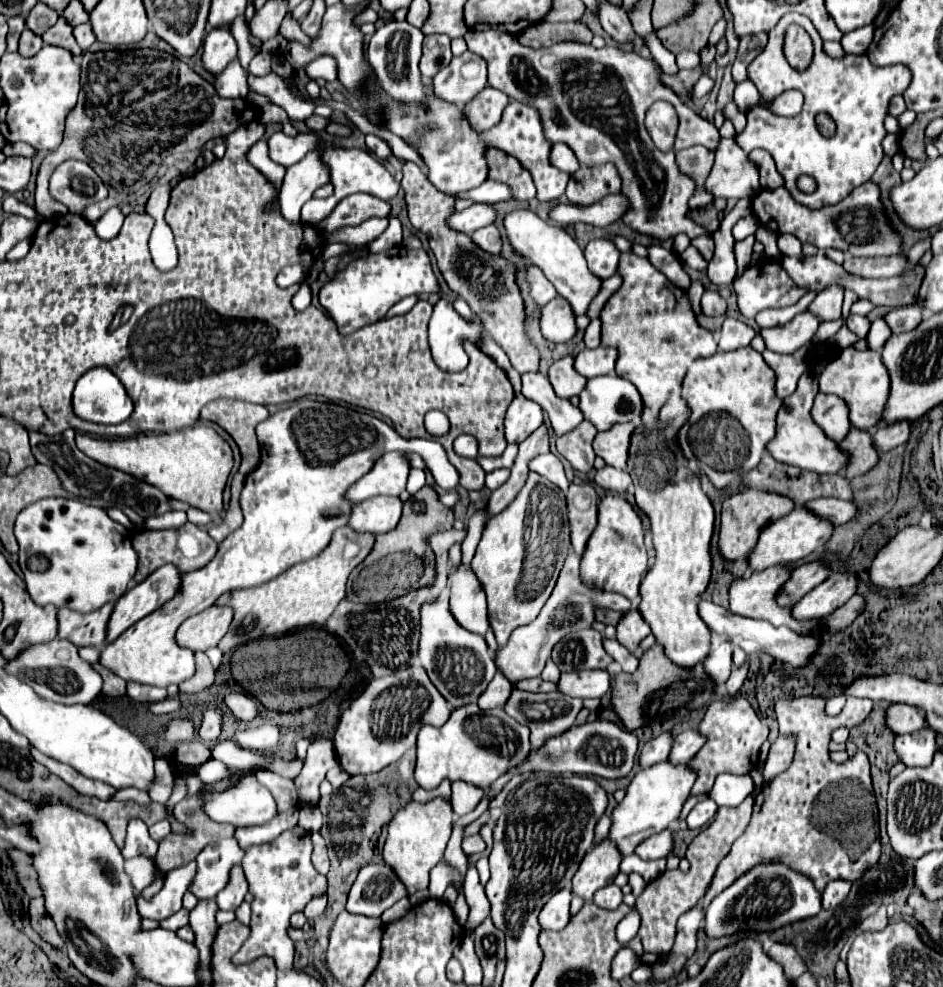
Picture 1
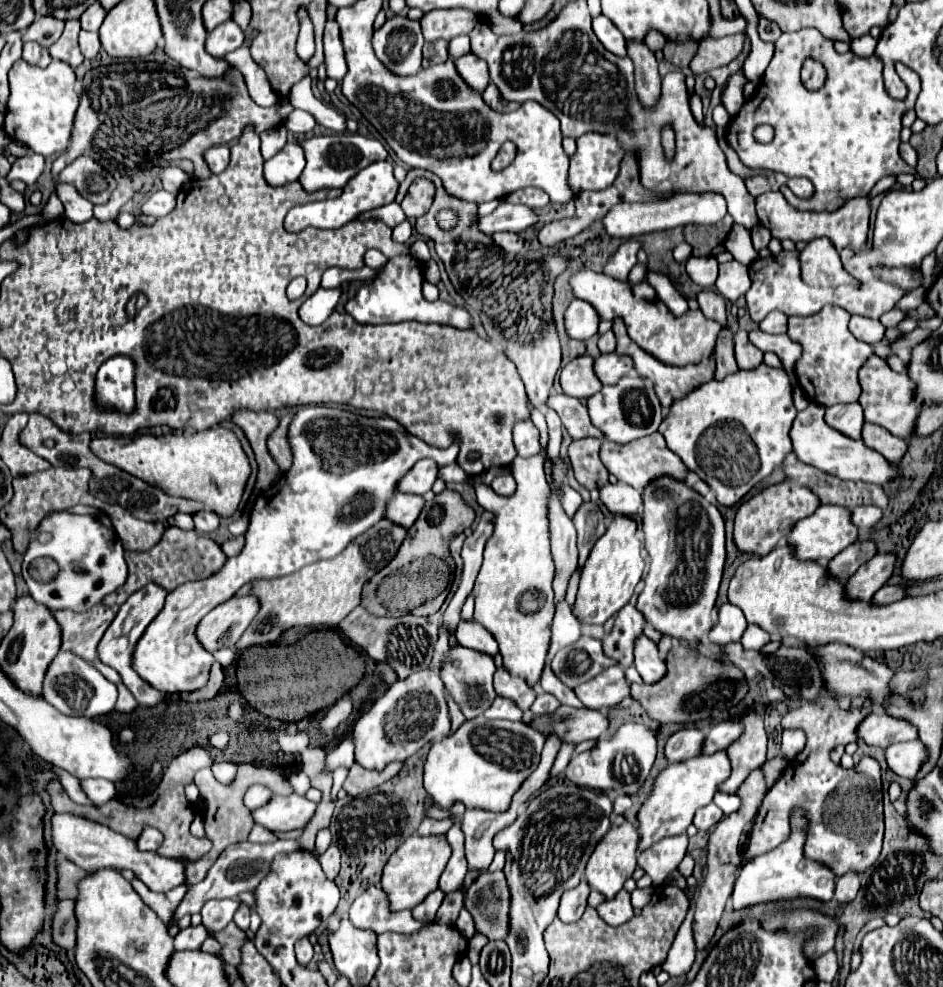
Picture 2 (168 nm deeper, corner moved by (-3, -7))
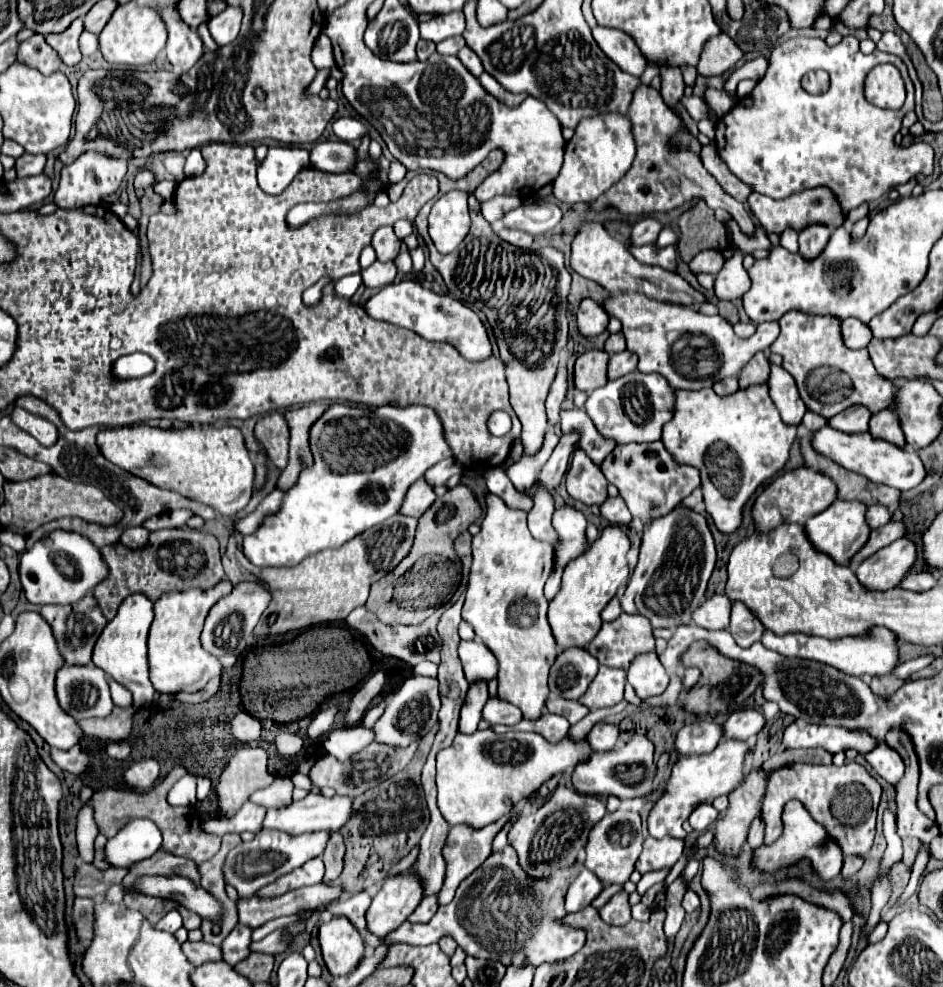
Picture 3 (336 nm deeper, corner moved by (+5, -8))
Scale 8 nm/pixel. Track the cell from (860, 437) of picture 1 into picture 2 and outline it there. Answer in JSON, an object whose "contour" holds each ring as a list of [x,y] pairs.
{"contour":[[[863,424],[863,442],[865,446],[877,450],[881,456],[889,458],[889,462],[899,462],[901,456],[905,454],[905,440],[889,434],[885,428],[875,426],[875,424]]]}

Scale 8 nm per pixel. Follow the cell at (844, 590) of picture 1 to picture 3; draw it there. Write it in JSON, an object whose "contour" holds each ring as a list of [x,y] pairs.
{"contour":[[[903,537],[891,543],[889,547],[873,553],[857,567],[857,579],[873,589],[873,591],[887,591],[901,583],[901,579],[911,571],[917,557],[917,545]]]}

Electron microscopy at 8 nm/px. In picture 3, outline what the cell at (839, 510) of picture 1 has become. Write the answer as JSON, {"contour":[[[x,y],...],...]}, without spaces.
{"contour":[[[873,505],[867,509],[867,523],[875,529],[875,527],[881,527],[885,523],[889,523],[893,517],[893,511],[889,507],[883,507],[883,505]]]}

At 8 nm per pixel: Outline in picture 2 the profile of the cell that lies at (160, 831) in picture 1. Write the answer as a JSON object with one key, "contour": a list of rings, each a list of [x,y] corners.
{"contour":[[[145,828],[137,844],[141,850],[157,850],[163,844],[163,834],[157,828]]]}

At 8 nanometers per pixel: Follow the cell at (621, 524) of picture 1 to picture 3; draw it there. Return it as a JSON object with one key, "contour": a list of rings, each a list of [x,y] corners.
{"contour":[[[607,527],[601,537],[589,547],[589,551],[573,559],[563,573],[559,593],[549,601],[549,625],[557,645],[563,647],[585,647],[589,645],[601,629],[601,611],[615,597],[617,587],[627,583],[629,539],[619,527]]]}

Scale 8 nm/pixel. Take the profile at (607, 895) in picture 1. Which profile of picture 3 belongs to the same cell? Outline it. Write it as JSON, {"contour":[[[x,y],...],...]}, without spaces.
{"contour":[[[619,891],[611,897],[611,901],[599,909],[601,917],[609,925],[627,925],[631,921],[631,905],[629,905],[629,893]]]}

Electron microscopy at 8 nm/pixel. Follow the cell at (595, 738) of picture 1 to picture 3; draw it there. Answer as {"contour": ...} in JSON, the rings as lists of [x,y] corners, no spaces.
{"contour":[[[633,733],[633,737],[613,751],[597,751],[591,755],[587,763],[581,763],[573,771],[573,785],[579,793],[585,795],[615,795],[619,799],[633,799],[633,797],[647,797],[655,791],[655,779],[657,765],[653,761],[653,743],[639,733]]]}

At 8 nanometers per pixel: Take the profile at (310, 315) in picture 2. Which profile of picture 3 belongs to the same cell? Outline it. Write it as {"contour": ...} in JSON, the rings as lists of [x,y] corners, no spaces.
{"contour":[[[353,273],[353,275],[347,275],[337,281],[335,293],[339,297],[353,297],[359,287],[361,287],[361,273]]]}

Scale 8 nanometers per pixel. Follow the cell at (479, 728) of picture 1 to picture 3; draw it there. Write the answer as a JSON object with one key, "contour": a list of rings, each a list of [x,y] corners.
{"contour":[[[479,729],[473,735],[459,733],[453,745],[437,755],[439,809],[451,827],[467,825],[471,829],[481,829],[505,817],[513,805],[529,797],[551,777],[575,769],[577,763],[589,761],[591,753],[587,739],[573,741],[565,737],[561,743],[551,745],[537,733],[511,731],[497,735],[493,729]]]}

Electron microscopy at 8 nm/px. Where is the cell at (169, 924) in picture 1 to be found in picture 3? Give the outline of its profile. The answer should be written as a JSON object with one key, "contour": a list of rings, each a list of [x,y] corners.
{"contour":[[[187,941],[181,945],[183,953],[187,955],[187,959],[199,967],[201,963],[209,963],[209,961],[223,961],[223,955],[221,955],[221,947],[217,945],[211,945],[211,943],[205,943],[205,941],[199,941],[199,943],[193,943],[193,941]]]}

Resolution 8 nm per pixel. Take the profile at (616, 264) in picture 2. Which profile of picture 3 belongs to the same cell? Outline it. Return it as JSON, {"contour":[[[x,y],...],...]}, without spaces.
{"contour":[[[645,217],[643,221],[639,221],[635,227],[633,227],[633,243],[635,245],[647,245],[647,243],[655,243],[657,241],[657,235],[659,231],[663,229],[663,225],[657,221],[657,219],[651,219],[651,217]]]}

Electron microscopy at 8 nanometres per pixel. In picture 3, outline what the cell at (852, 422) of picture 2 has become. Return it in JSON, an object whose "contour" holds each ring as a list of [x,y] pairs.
{"contour":[[[857,405],[855,409],[849,409],[849,411],[843,411],[839,415],[835,415],[833,419],[829,419],[827,423],[833,427],[833,429],[839,429],[839,431],[845,431],[845,433],[863,433],[869,429],[869,419],[871,419],[871,411],[867,407],[861,407]]]}

